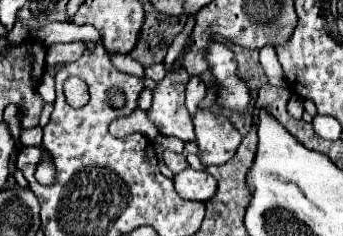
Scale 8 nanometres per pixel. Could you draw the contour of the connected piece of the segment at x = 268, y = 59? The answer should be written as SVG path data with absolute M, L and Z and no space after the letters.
M265 45L261 49L261 65L263 65L263 71L265 71L271 85L275 85L275 87L285 85L285 75L283 75L283 69L279 65L277 51L275 51L273 45Z

